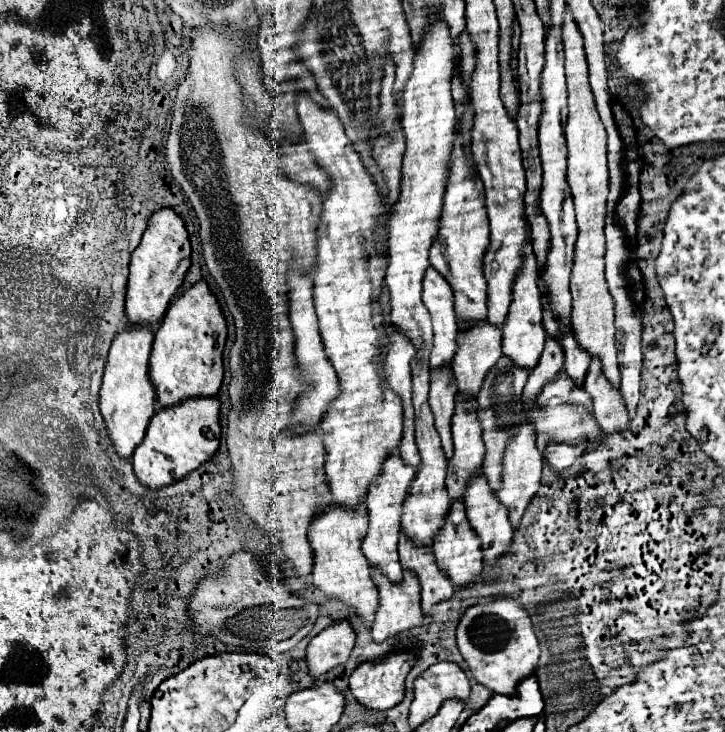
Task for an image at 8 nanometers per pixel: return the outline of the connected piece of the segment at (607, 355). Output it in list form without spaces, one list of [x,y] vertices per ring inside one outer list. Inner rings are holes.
[[[565,4],[563,12],[563,46],[565,46],[565,74],[569,90],[569,118],[565,126],[567,140],[567,182],[575,202],[579,238],[575,244],[575,264],[571,272],[571,294],[573,294],[573,336],[577,344],[603,364],[603,374],[611,386],[619,388],[615,328],[613,328],[613,298],[605,280],[605,216],[607,216],[607,192],[609,192],[609,168],[607,168],[607,134],[599,120],[593,92],[587,80],[587,60],[583,52],[583,36],[571,20],[571,10]]]

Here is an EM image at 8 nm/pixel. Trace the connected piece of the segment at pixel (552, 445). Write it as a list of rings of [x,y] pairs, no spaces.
[[[551,440],[545,448],[545,462],[561,472],[561,470],[567,470],[581,454],[585,452],[585,444],[579,442],[579,444],[567,444],[567,442],[555,442]]]

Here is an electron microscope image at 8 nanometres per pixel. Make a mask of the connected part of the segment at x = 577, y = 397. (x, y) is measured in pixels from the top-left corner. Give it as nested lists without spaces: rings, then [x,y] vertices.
[[[559,372],[559,376],[551,382],[545,384],[543,392],[539,394],[537,404],[543,408],[547,406],[551,400],[561,402],[561,404],[583,404],[583,406],[591,406],[591,398],[583,392],[583,388],[575,386],[571,378],[567,378],[565,372]]]

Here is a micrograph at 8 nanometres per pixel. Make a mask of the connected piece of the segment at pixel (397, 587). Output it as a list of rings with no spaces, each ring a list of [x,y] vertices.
[[[373,570],[371,576],[379,590],[379,610],[371,628],[371,636],[377,644],[383,644],[391,634],[401,634],[423,622],[419,608],[419,582],[411,572],[403,570],[401,584],[391,584],[377,570]]]

